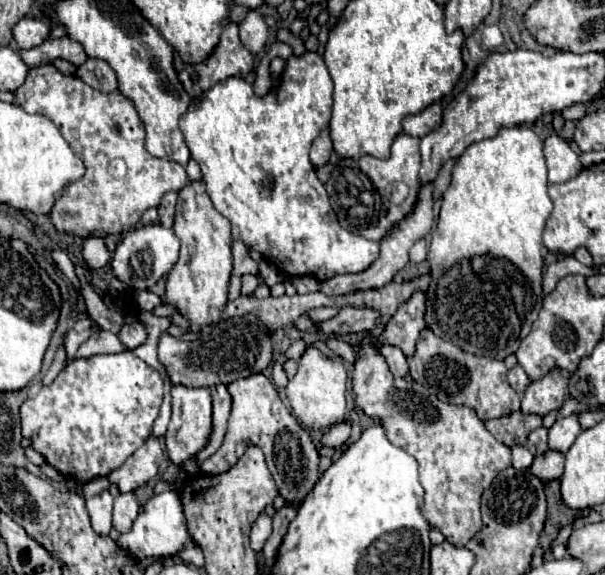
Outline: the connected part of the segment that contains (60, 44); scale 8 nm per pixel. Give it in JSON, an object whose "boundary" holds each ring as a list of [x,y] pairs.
{"boundary":[[[69,36],[49,38],[41,46],[35,46],[31,50],[19,50],[19,54],[25,60],[25,64],[29,64],[31,68],[51,64],[57,58],[63,58],[79,68],[88,58],[83,46],[75,40],[71,40]]]}

